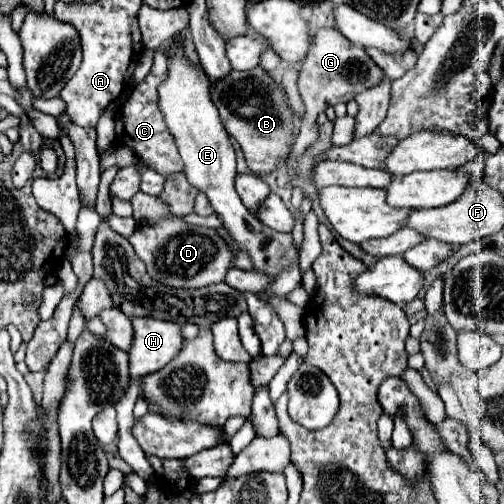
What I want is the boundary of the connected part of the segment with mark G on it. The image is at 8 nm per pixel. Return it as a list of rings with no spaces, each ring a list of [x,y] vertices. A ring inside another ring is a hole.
[[[319,28],[315,32],[313,44],[309,46],[307,56],[299,66],[299,94],[307,108],[307,118],[301,123],[300,131],[292,148],[292,164],[294,164],[318,138],[317,114],[327,106],[335,106],[337,102],[349,102],[365,88],[377,84],[383,72],[365,52],[365,48],[351,44],[341,32],[335,28]]]

